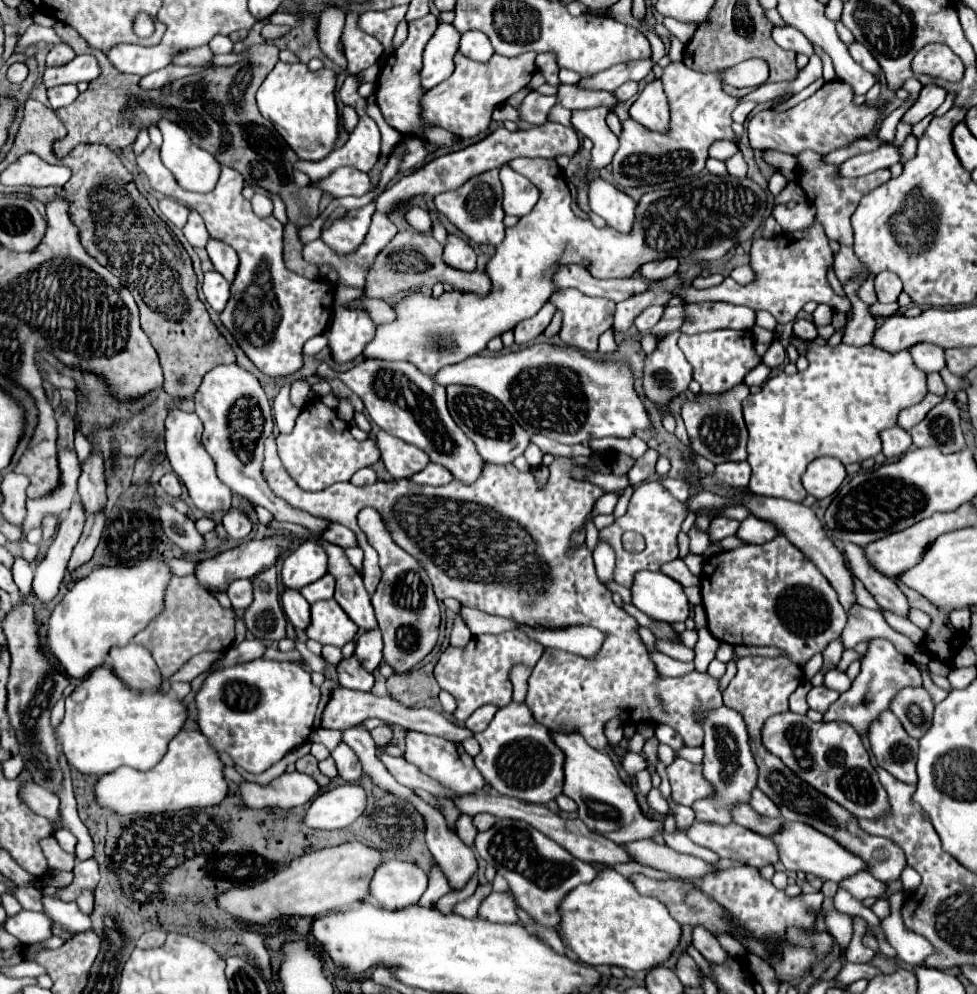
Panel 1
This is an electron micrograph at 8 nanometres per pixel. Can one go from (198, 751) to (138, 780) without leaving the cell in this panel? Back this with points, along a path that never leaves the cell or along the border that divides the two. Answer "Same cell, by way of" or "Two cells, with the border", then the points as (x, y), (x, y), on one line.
Same cell, by way of (174, 781)

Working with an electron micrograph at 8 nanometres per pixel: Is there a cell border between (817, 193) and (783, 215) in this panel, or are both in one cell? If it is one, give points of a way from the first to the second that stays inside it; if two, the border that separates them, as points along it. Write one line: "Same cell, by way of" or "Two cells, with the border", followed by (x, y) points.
Two cells, with the border (809, 202), (811, 202), (811, 204), (814, 204), (814, 207), (816, 207), (815, 220)

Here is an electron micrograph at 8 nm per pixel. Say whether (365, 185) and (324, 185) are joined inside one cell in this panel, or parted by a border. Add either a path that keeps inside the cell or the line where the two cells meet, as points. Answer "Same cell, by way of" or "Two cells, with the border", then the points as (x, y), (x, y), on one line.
Same cell, by way of (329, 183)

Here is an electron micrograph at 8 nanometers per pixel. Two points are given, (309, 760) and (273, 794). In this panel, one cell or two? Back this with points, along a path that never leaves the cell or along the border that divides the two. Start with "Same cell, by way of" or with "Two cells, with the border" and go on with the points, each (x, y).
Two cells, with the border (297, 770), (299, 772), (305, 773), (306, 775), (311, 775), (324, 788)

